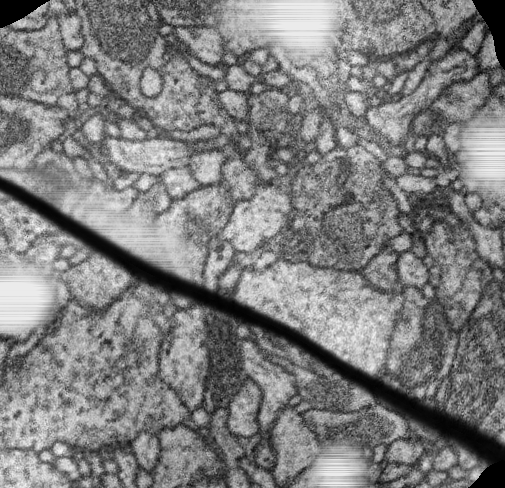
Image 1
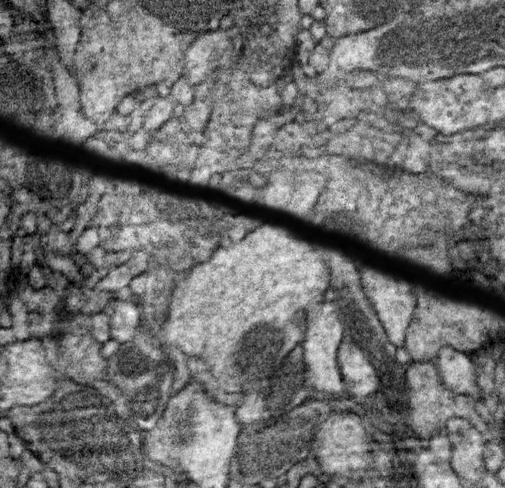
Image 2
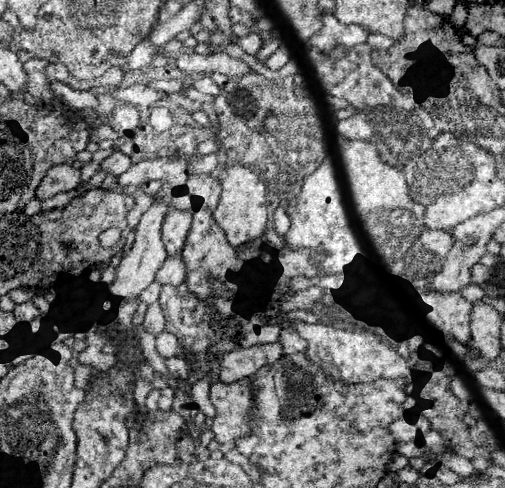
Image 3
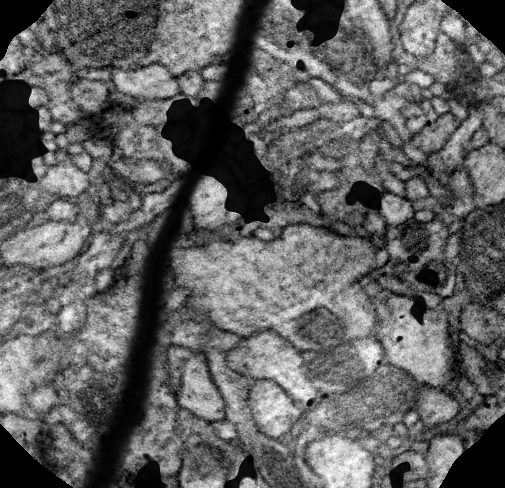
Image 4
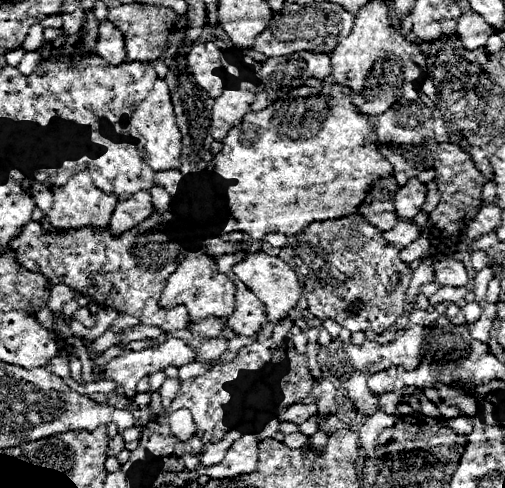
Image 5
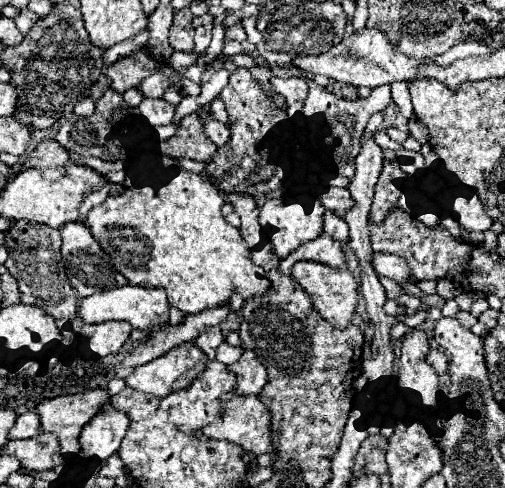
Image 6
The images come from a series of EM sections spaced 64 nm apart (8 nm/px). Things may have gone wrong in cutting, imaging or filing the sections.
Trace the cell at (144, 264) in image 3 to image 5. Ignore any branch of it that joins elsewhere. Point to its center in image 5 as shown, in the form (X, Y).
(126, 372)

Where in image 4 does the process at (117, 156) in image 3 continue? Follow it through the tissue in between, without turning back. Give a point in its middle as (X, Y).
(189, 82)

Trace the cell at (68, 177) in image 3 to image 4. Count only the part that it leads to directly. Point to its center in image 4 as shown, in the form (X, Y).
(150, 83)

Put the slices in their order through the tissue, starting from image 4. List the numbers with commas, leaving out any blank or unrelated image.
4, 6, 2, 5, 1, 3

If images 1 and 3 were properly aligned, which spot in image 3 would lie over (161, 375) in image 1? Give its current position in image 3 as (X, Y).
(356, 388)

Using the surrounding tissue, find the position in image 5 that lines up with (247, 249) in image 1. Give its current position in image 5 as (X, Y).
(258, 253)

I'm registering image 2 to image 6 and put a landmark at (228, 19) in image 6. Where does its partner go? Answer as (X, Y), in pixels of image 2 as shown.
(35, 247)

